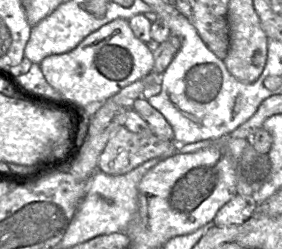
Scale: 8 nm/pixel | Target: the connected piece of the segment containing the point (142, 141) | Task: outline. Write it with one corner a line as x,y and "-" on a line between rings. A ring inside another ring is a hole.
119,127
98,159
98,170
110,176
126,174
166,152
173,142
154,135
132,133

